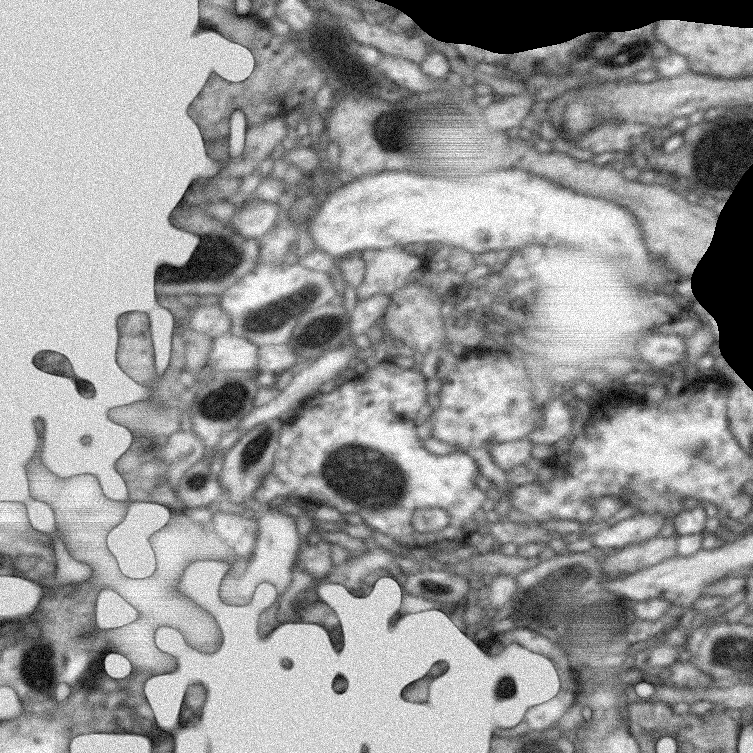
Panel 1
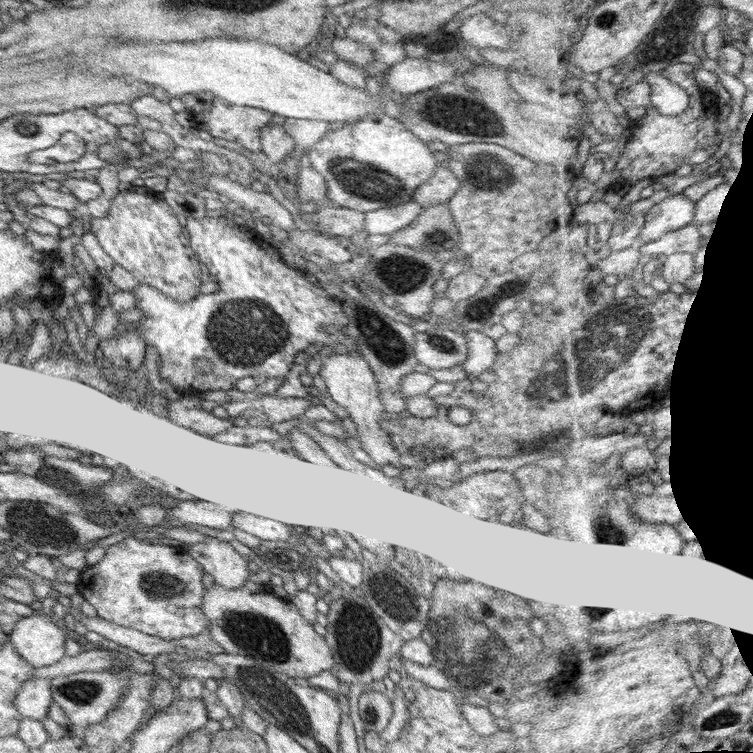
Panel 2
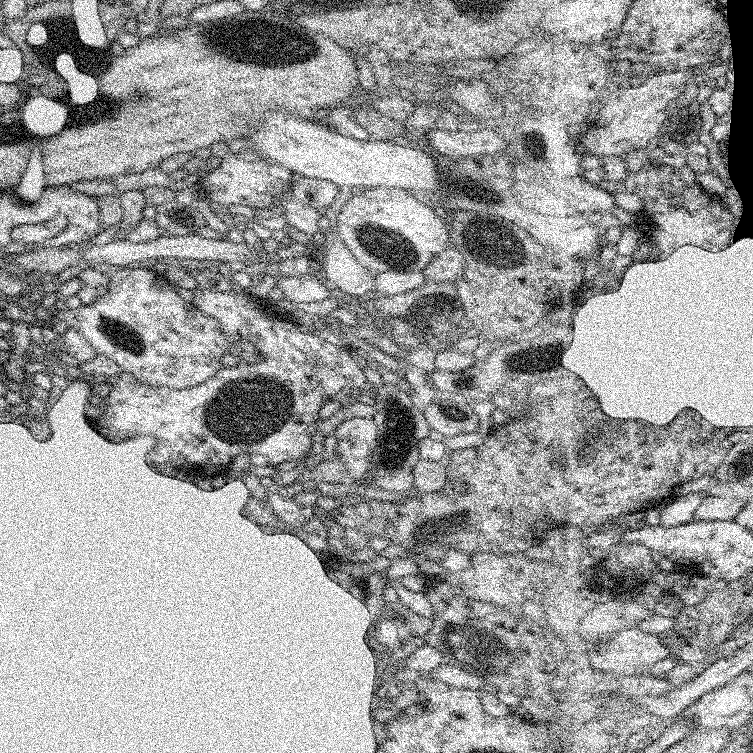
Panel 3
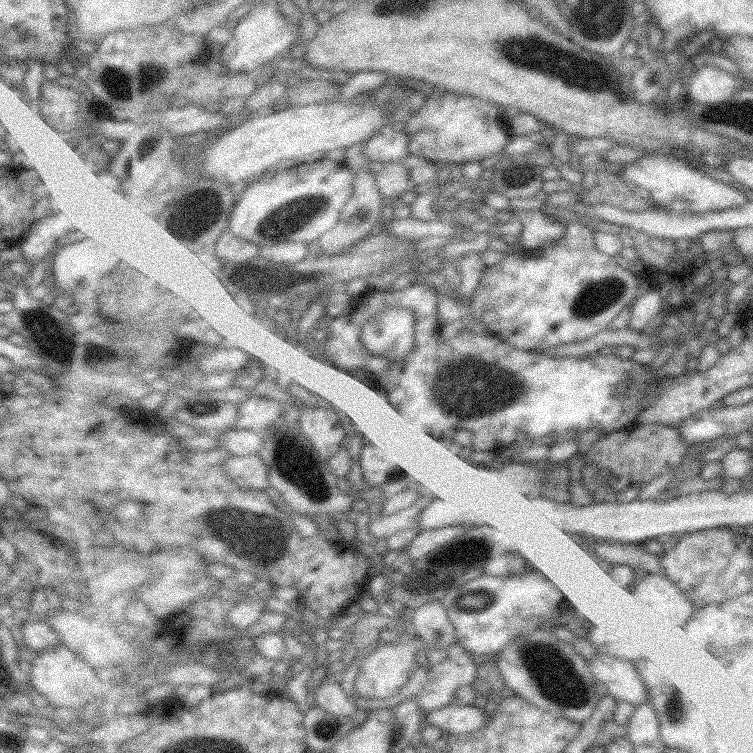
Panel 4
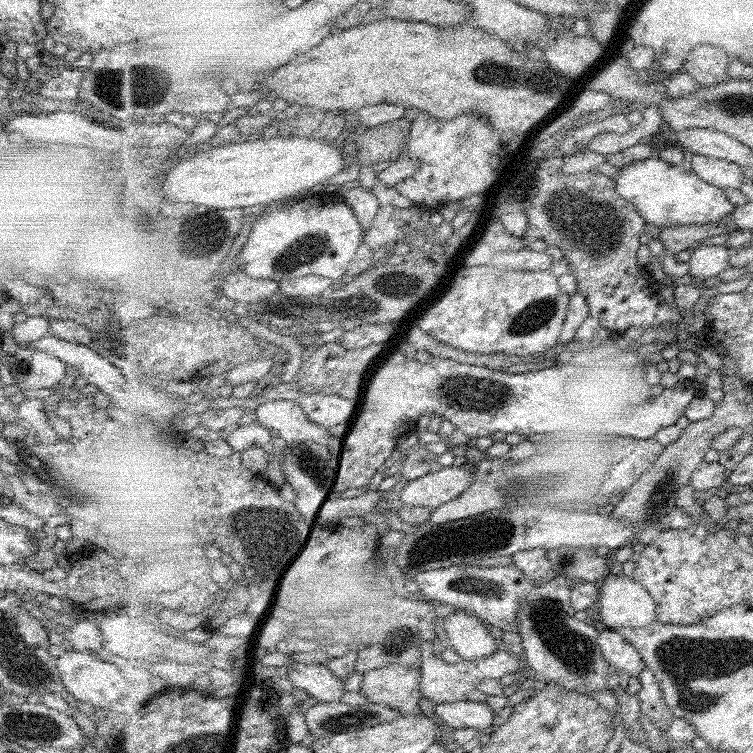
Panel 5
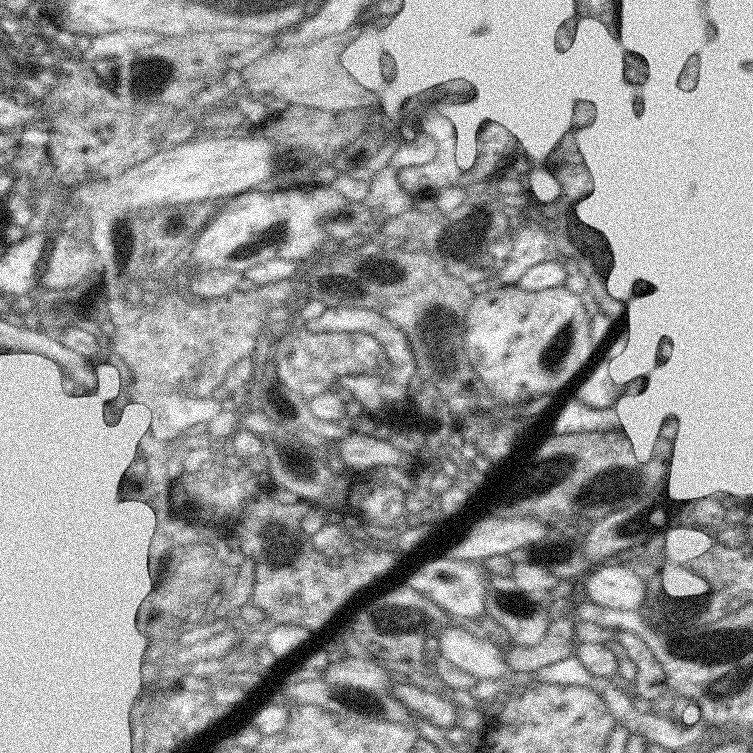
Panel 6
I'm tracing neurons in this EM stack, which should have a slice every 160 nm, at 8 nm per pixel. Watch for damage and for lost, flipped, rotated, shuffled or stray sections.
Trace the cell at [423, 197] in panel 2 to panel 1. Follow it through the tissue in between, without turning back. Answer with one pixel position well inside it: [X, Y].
[209, 319]

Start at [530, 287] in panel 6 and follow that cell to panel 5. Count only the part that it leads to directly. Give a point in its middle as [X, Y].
[525, 260]

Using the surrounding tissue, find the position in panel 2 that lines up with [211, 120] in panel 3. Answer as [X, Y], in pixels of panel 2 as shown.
[203, 59]

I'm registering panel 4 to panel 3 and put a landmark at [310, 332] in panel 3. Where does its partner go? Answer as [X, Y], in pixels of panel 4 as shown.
[395, 291]

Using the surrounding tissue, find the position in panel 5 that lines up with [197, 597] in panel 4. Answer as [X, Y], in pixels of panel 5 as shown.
[221, 597]

